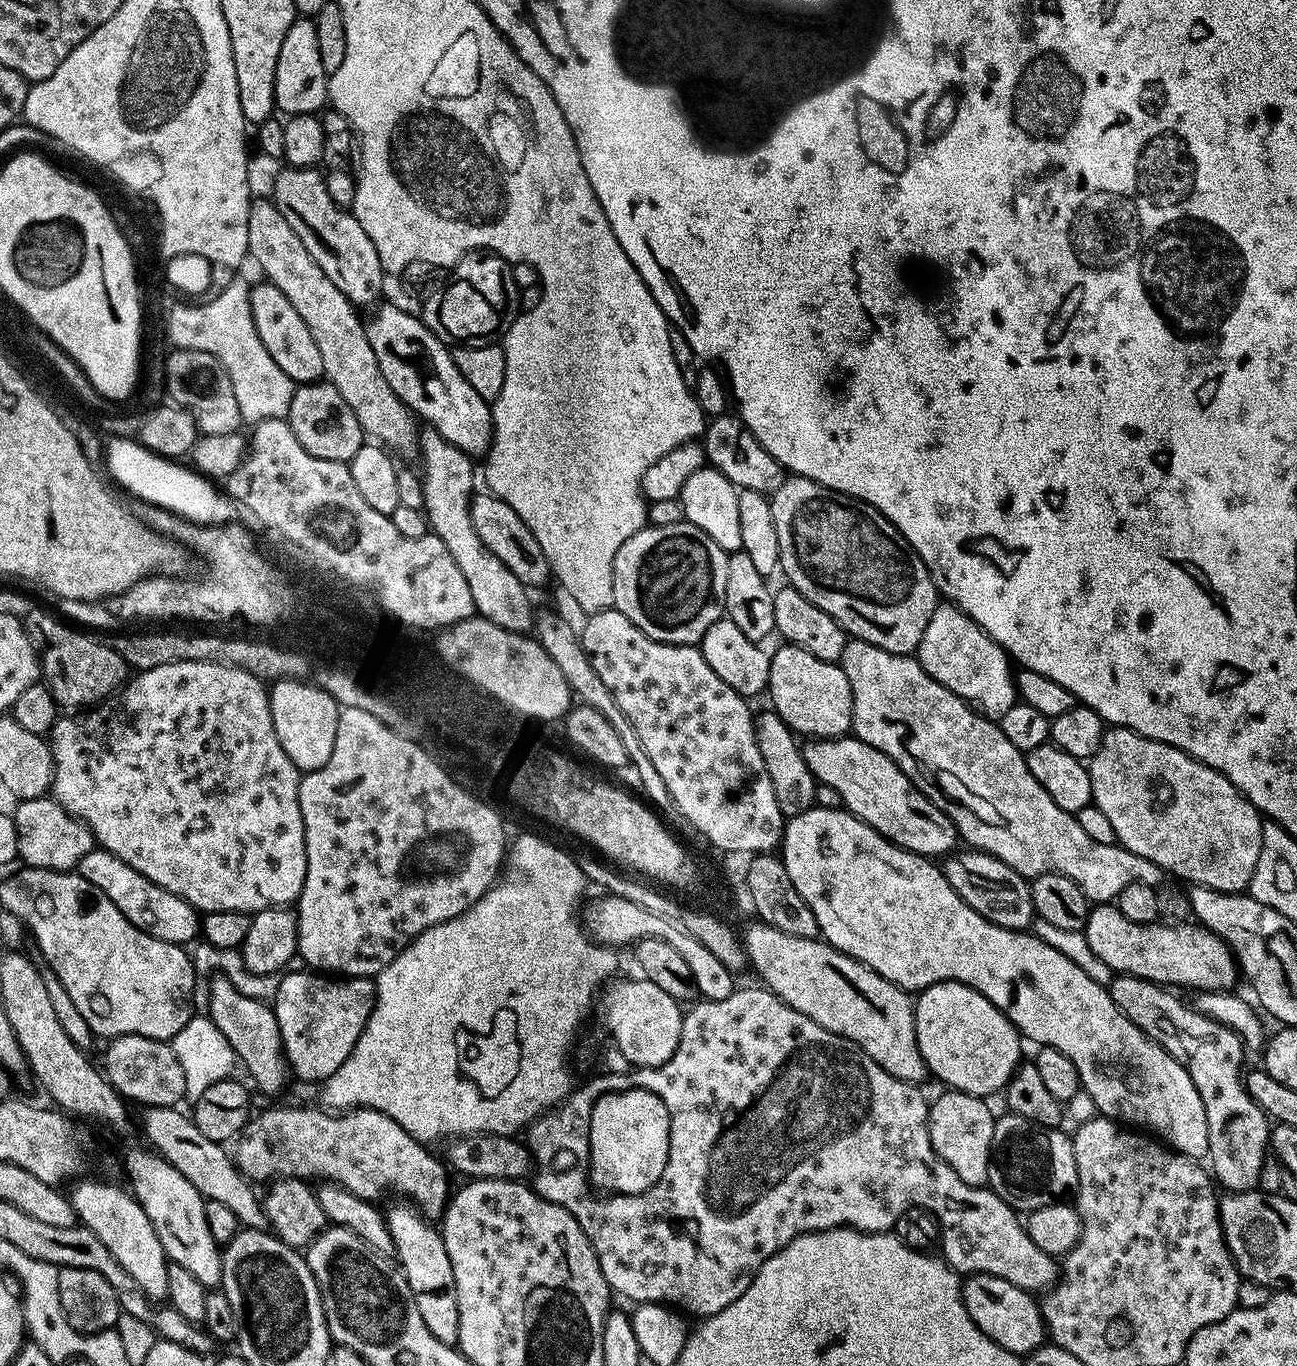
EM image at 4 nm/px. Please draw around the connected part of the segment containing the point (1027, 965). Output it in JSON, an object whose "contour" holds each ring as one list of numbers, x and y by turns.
{"contour":[[814,806,802,814,791,817,785,823,782,859,786,866,786,874,790,874,790,882,794,882,794,888,798,890,798,894,802,894,806,906,810,906,810,910,818,922,820,936,827,943,836,947,838,951,854,957,858,962,862,962,866,966,870,966,870,970,882,974,882,978,894,982,898,987,905,990,913,990,912,988,923,990,930,987,931,984,941,984,944,980,957,980,960,984,978,990,983,996,990,998,990,1002,994,1002,994,1006,998,1006,998,1010,1002,1010,1006,1014,1008,1021,1016,1027,1016,1031,1020,1033,1025,1041,1033,1040,1033,1045,1062,1050,1062,1054,1066,1054,1066,1058,1070,1058,1070,1062,1074,1062,1074,1066,1078,1066,1081,1089,1086,1094,1090,1094,1090,1098,1094,1098,1094,1106,1099,1115,1107,1116,1109,1120,1123,1122,1128,1126,1139,1126,1151,1133,1153,1137,1159,1138,1167,1147,1181,1152,1183,1156,1207,1157,1206,1110,1202,1106,1202,1098,1198,1098,1198,1090,1194,1090,1194,1082,1190,1078,1190,1074,1186,1074,1184,1067,1162,1045,1154,1043,1141,1028,1134,1026,1134,1022,1130,1022,1130,1018,1126,1018,1126,1014,1122,1014,1120,1007,1112,1000,1111,991,1105,985,1099,984,1093,978,1090,978,1086,971,1082,970,1081,966,1076,965,1070,958,1066,958,1065,954,1060,953,1054,946,1040,940,1031,931,1015,932,982,918,982,914,975,912,955,892,944,876,943,871,937,865,935,868,932,865,935,863,929,857,918,856,915,852,907,852,906,849,899,848,898,845,887,840,881,832,875,832,866,821,859,820,857,816,853,816,847,810,817,808]]}

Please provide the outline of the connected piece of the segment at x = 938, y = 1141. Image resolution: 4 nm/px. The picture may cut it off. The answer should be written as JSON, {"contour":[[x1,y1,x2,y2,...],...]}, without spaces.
{"contour":[[944,1090,944,1093,928,1105,928,1133,936,1156,975,1188,987,1185,992,1170,992,1139,997,1117,988,1109,989,1101,965,1092]]}

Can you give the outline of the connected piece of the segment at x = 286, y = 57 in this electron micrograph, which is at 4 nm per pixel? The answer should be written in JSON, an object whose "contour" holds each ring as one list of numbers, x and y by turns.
{"contour":[[298,18,286,30,286,38,282,41,282,50,278,53,278,70,274,70,274,98,276,106,285,117,298,114,316,114,329,103,328,77,329,69,324,69,324,56,320,53,320,32,316,29,317,21,312,18]]}

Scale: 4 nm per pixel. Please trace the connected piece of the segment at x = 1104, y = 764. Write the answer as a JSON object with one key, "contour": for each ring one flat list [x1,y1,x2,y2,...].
{"contour":[[1115,726,1105,727,1100,749,1087,765,1092,804,1114,826,1119,847,1154,862,1165,873,1181,876,1189,885,1201,884,1223,892,1247,889,1262,850,1262,814,1222,773,1174,746]]}

